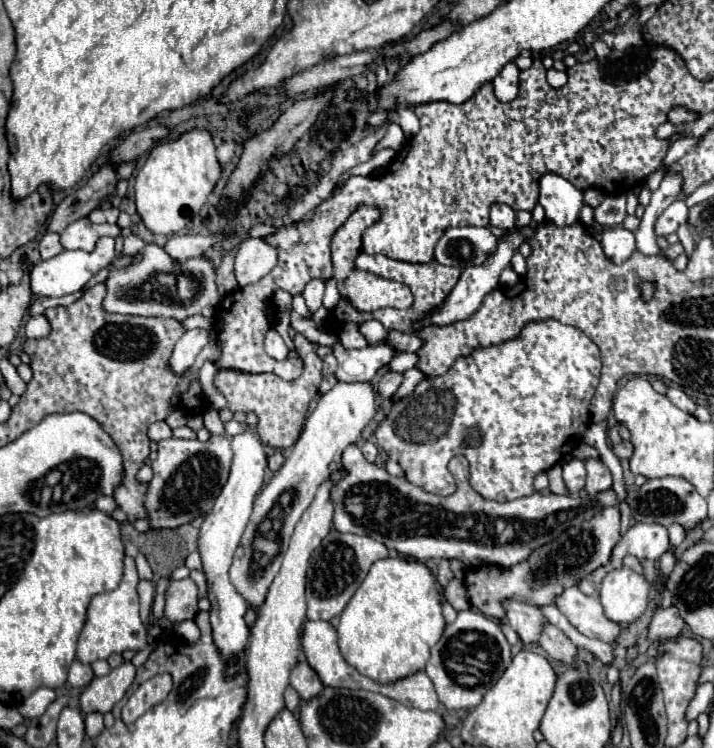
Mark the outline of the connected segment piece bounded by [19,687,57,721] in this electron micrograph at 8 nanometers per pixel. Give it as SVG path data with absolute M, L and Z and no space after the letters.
M41 687L37 689L29 699L25 699L21 705L19 705L19 713L23 715L23 719L33 719L33 717L41 717L41 713L45 713L47 705L55 701L55 691L49 689L49 687Z

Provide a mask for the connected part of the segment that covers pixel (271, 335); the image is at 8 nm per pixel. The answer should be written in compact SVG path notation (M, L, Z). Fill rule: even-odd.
M271 329L271 331L267 333L267 337L265 337L265 349L267 349L267 353L269 353L273 359L277 359L277 361L283 361L283 359L289 357L285 343L283 343L281 335L279 335L275 329Z

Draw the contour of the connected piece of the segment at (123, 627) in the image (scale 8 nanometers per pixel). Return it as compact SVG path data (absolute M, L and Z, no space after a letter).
M133 557L123 559L123 579L117 589L95 595L87 609L87 621L79 635L77 643L77 659L81 663L93 663L97 659L107 659L113 653L123 651L141 651L147 647L147 631L139 619L139 595L137 595L137 583L139 575L135 569Z

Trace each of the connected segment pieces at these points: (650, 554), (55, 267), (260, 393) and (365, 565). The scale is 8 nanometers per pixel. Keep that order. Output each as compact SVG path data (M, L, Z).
M635 523L625 537L615 545L611 565L597 569L597 573L591 573L591 579L595 583L605 577L609 569L615 569L617 565L623 565L625 555L635 555L637 559L659 559L667 549L671 547L669 543L669 533L663 525L657 523Z
M101 237L93 253L87 251L63 251L57 257L51 257L47 261L41 261L35 265L29 273L29 285L31 293L39 297L63 297L71 295L85 287L85 283L97 275L103 267L107 267L115 259L115 239L113 237Z
M297 335L295 337L297 351L303 359L303 373L301 377L293 381L283 381L272 373L261 373L261 375L249 375L249 373L229 373L229 371L219 371L215 377L215 387L227 397L229 409L249 413L253 411L259 421L257 421L257 433L263 445L275 447L275 449L287 449L291 447L303 429L307 411L311 401L319 393L319 383L321 383L321 359L315 353L315 345L305 341L305 337Z
M331 531L325 541L313 551L309 569L307 569L307 617L311 621L329 621L331 617L337 617L357 587L363 583L363 579L369 573L369 567L387 557L387 547L367 535L353 535L353 533L339 533Z

